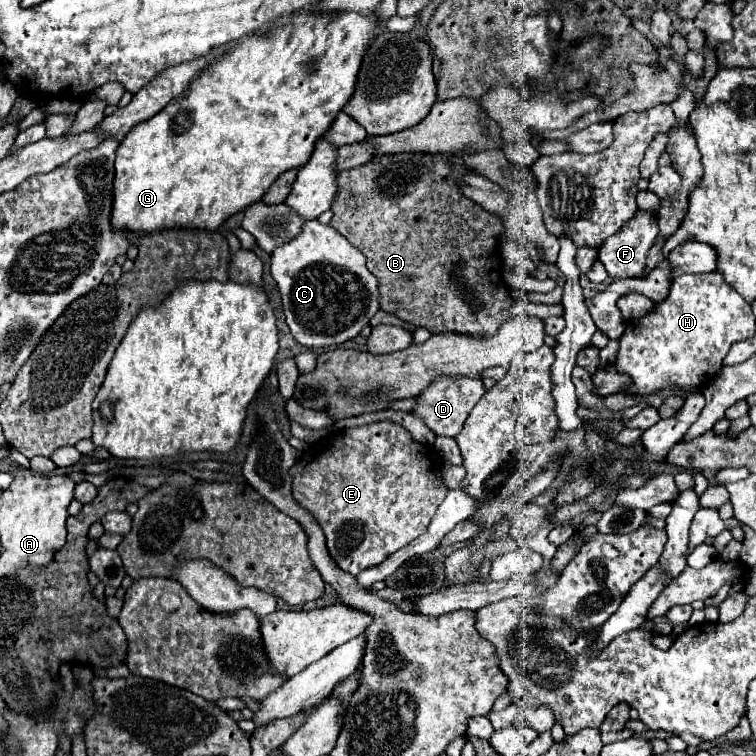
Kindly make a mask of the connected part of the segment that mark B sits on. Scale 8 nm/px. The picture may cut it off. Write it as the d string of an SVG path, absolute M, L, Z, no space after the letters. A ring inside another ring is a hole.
M416 152L416 154L394 154L394 156L384 154L384 156L376 156L374 160L370 160L364 166L340 172L338 192L336 192L336 198L332 202L334 216L332 216L330 226L334 226L334 230L338 230L346 240L352 242L352 246L356 246L366 256L368 270L378 278L380 308L384 312L390 312L390 314L398 316L400 320L410 322L414 326L422 326L422 328L430 330L432 334L454 332L454 334L468 334L468 336L490 336L490 334L494 334L498 330L498 326L502 326L502 322L506 322L506 318L514 318L508 312L510 306L512 306L512 298L508 294L508 288L506 288L504 280L500 278L502 276L502 258L500 258L500 240L498 238L504 232L504 226L502 226L498 216L492 216L482 206L468 200L460 192L460 186L458 186L456 178L460 174L464 174L464 172L466 172L466 168L452 164L446 154L422 154L422 152Z

